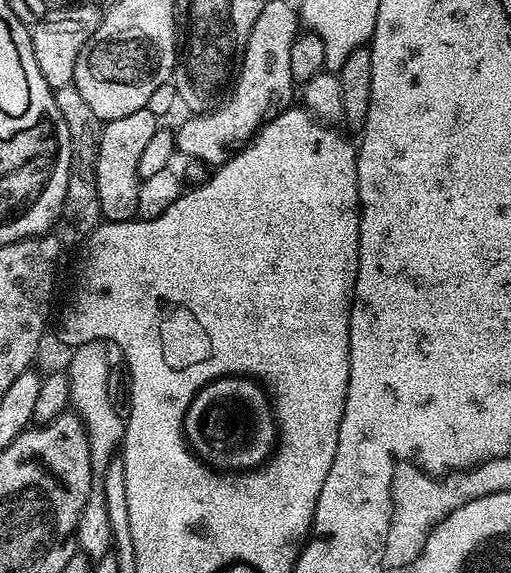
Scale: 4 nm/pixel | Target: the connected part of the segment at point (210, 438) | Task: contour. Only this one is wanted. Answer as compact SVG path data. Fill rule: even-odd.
M251 376L225 378L207 384L197 392L184 416L184 439L210 468L229 474L230 466L240 466L240 472L255 470L271 457L278 443L278 432L270 432L268 420L266 428L262 428L262 434L252 436L254 440L240 440L240 430L248 428L248 418L258 418L256 408L272 408L262 406L262 402L269 399L267 391Z

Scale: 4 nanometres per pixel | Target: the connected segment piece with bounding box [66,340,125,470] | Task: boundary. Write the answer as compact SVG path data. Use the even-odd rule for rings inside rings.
M99 340L89 344L81 344L71 353L72 361L66 365L69 378L69 394L71 407L84 423L84 430L90 446L90 458L93 469L107 469L108 463L117 455L118 445L124 439L125 421L116 413L112 405L112 396L108 393L108 352Z

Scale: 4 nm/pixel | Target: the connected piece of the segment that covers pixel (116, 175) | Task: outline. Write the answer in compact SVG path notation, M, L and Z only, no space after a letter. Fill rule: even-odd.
M148 107L134 110L134 114L126 114L123 118L114 118L101 127L96 181L98 206L105 221L122 222L137 215L141 182L138 164L157 127L158 117Z

